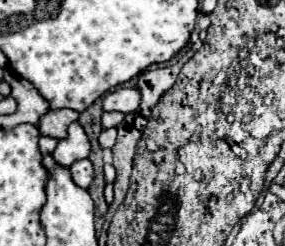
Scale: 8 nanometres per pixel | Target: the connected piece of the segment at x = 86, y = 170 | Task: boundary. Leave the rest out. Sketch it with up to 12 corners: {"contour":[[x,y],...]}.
{"contour":[[89,159],[73,163],[73,181],[91,187],[95,173]]}

